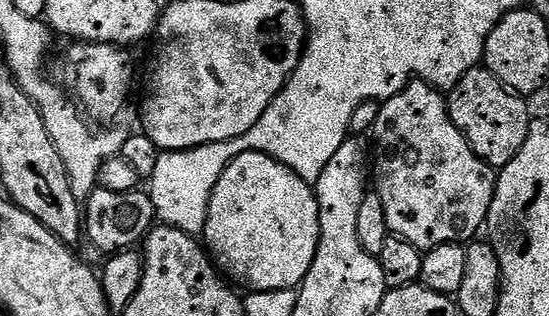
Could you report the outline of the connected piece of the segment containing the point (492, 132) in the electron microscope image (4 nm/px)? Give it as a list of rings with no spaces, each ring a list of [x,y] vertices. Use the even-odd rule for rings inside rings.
[[[476,68],[453,87],[446,95],[447,110],[451,113],[451,119],[457,129],[465,136],[465,140],[473,148],[475,155],[483,162],[488,162],[492,168],[502,168],[517,156],[517,152],[525,144],[529,136],[529,128],[533,119],[527,111],[526,101],[513,90],[508,90],[497,76],[493,76],[486,68]]]

